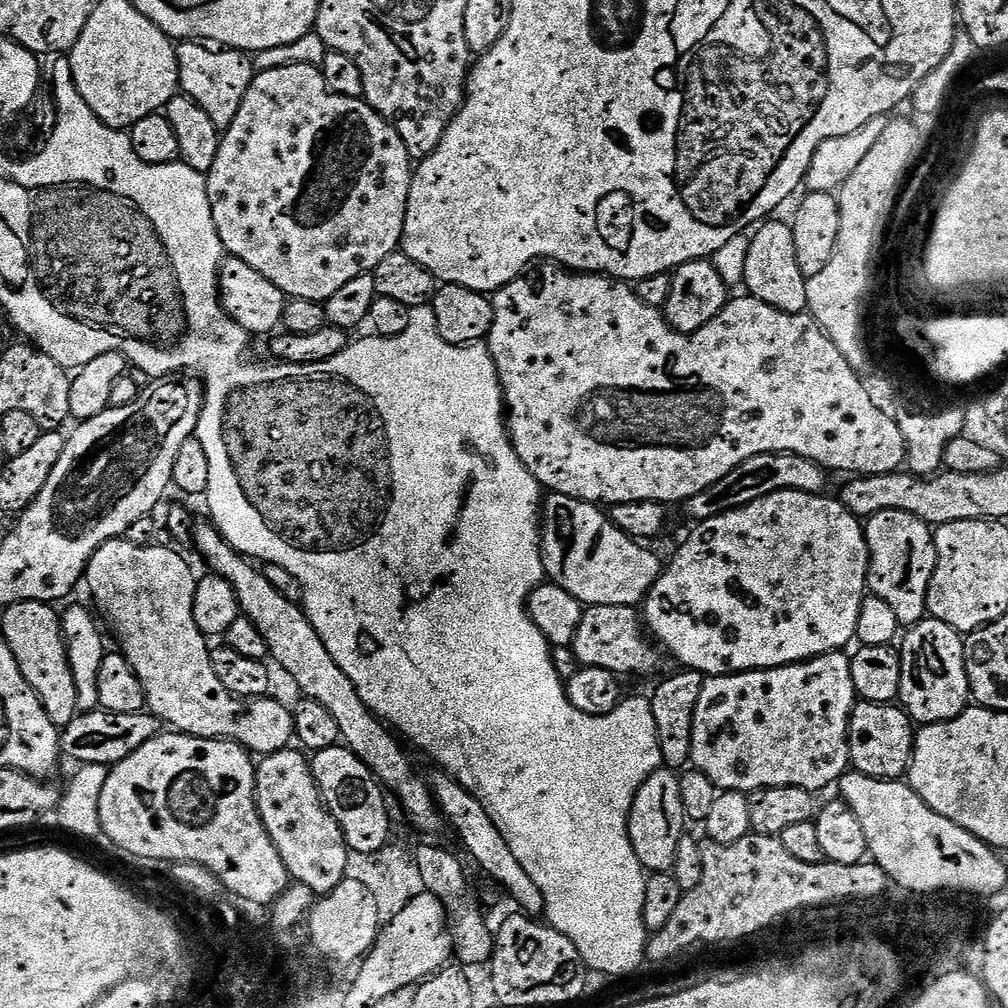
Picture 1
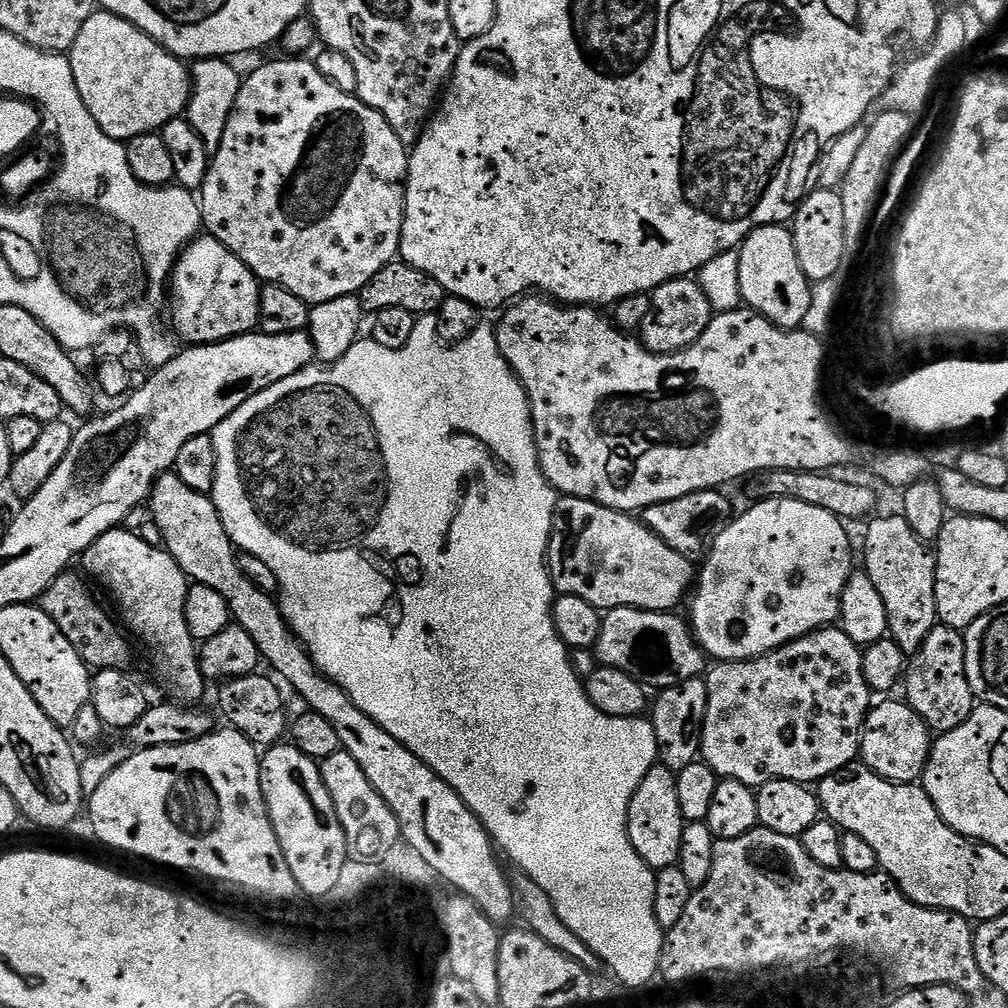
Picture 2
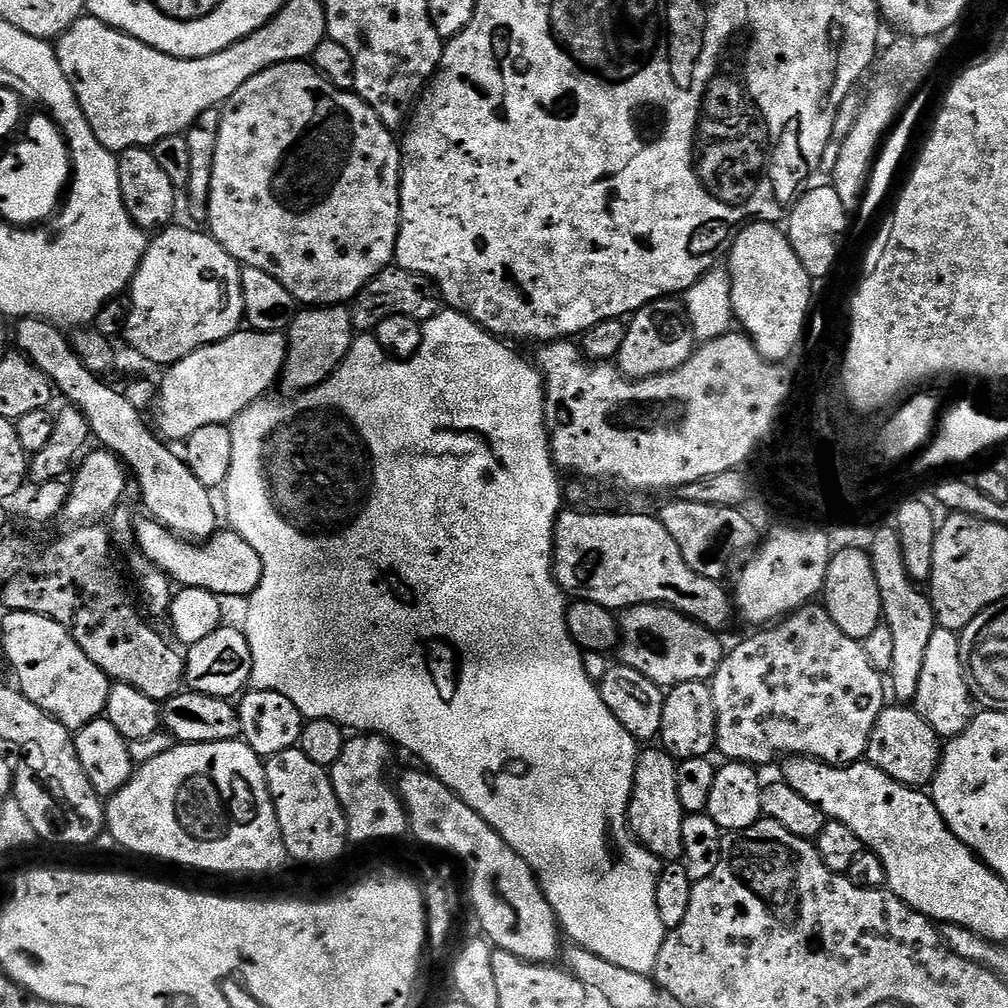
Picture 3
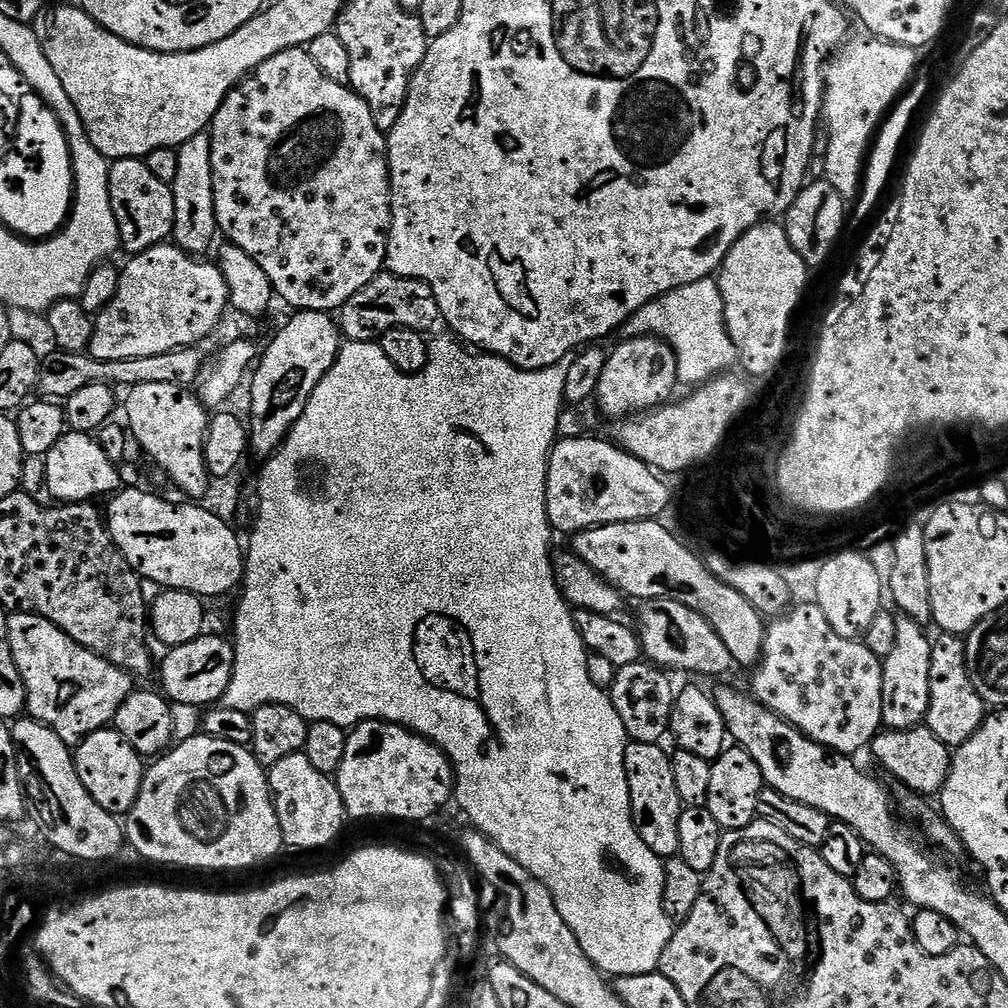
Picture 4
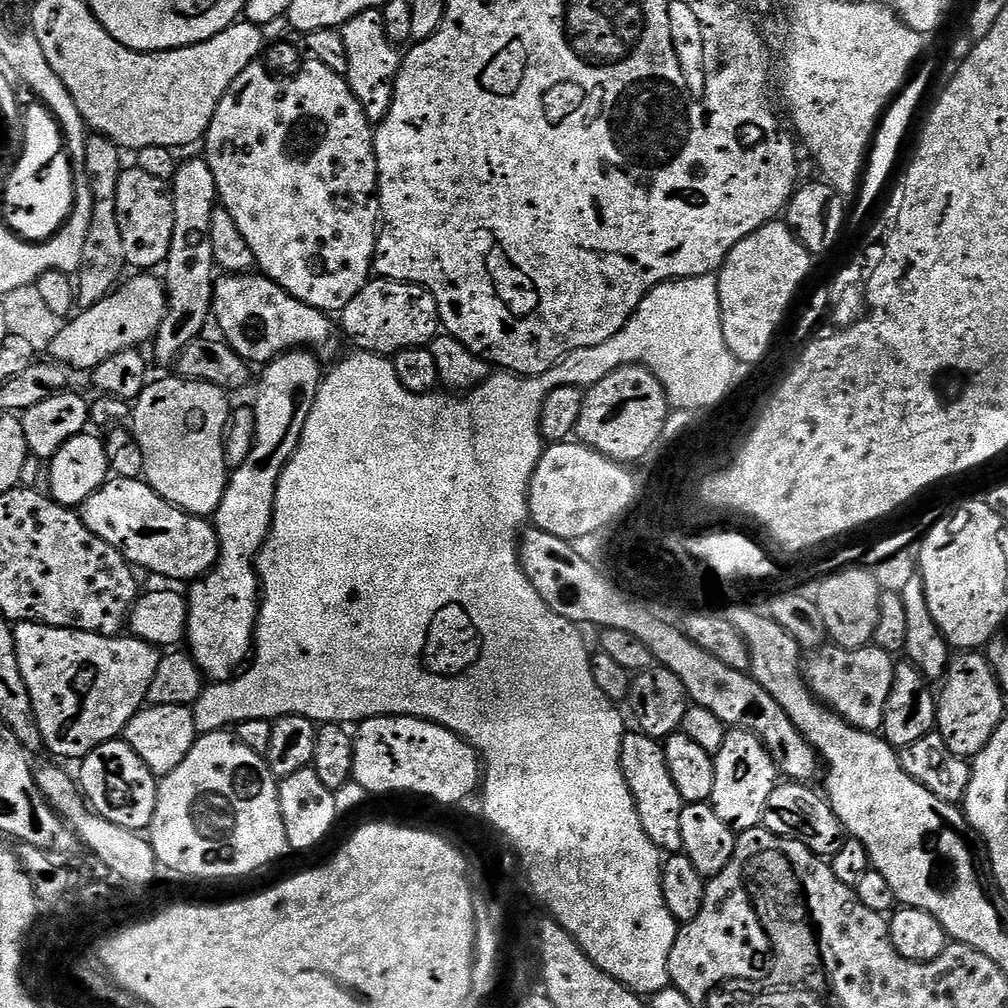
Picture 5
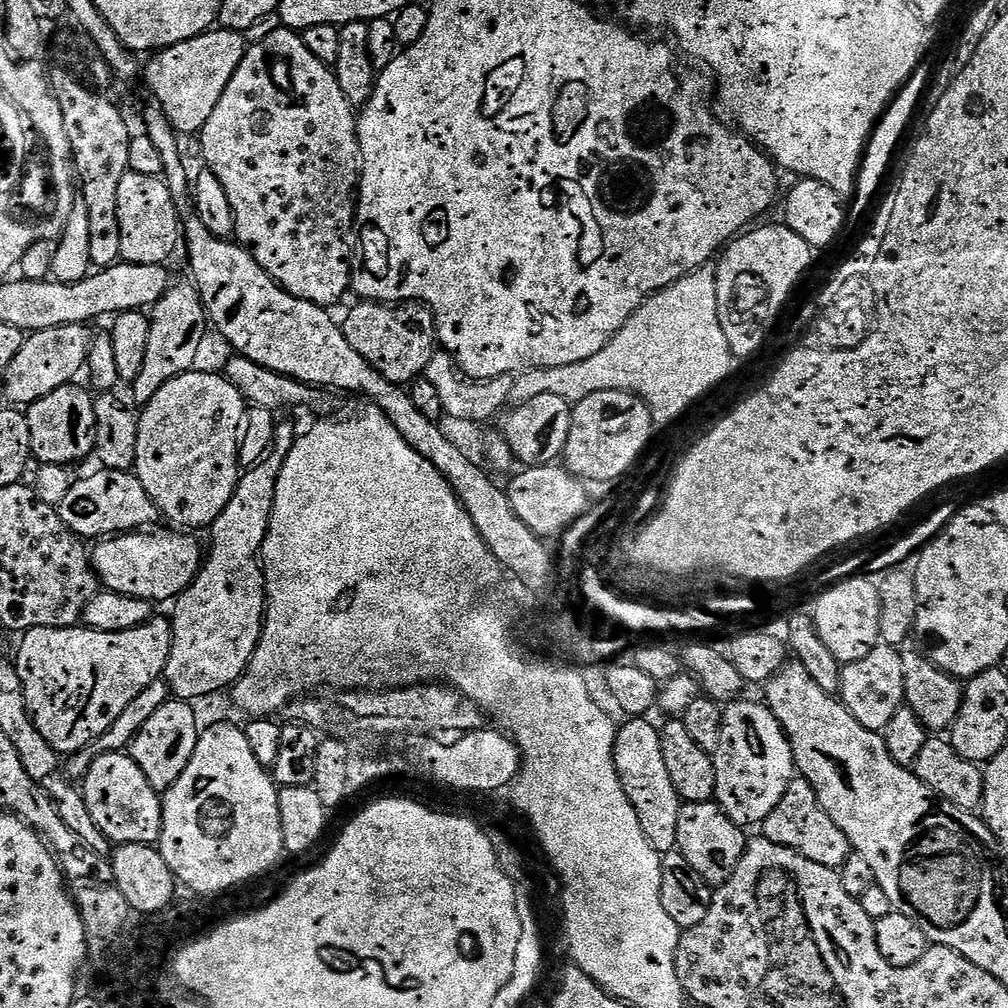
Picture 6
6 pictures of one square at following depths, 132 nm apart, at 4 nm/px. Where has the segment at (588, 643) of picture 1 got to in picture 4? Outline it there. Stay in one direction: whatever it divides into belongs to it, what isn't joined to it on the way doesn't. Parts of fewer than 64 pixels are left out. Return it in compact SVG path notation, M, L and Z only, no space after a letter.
M645 600L639 605L640 624L638 631L640 634L640 646L643 655L658 668L673 670L677 668L680 672L697 672L700 676L724 676L731 668L734 668L734 661L730 650L726 650L726 642L718 638L714 626L702 614L682 606L682 602L673 600Z

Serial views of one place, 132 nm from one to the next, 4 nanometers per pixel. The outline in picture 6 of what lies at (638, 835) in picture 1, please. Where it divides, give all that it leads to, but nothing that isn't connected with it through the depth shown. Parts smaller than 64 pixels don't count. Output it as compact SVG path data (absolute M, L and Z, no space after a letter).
M628 718L619 725L614 746L614 762L624 787L624 793L642 822L642 830L658 853L666 853L676 848L678 838L678 814L681 799L674 782L670 782L670 770L666 770L666 758L662 758L662 738L660 728L652 725L648 718Z

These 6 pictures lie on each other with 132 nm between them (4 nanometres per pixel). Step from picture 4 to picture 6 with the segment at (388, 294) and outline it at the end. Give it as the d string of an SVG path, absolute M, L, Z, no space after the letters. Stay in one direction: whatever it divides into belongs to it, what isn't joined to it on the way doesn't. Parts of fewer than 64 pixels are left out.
M361 299L342 320L346 338L391 384L411 385L425 375L438 351L436 314L426 304L405 302L382 304Z

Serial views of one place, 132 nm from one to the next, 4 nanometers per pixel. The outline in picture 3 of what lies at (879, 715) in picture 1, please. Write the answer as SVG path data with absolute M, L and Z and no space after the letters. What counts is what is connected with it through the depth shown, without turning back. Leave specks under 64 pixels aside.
M886 706L880 711L878 722L874 722L874 730L870 734L867 763L882 770L899 784L906 784L910 788L923 789L931 785L932 779L940 768L942 755L942 740L936 731L916 713L915 707Z

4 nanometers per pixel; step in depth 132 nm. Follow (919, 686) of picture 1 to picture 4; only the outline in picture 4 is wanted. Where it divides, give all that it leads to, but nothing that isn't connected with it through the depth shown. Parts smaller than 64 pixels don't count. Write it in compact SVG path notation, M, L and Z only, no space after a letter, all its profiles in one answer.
M956 634L937 635L932 641L930 710L926 726L943 744L959 746L967 742L984 725L985 719L984 699L970 682L965 641Z

